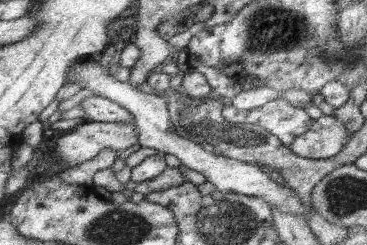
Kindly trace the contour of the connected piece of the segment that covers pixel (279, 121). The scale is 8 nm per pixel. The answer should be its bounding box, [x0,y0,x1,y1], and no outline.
[222,98,315,146]

